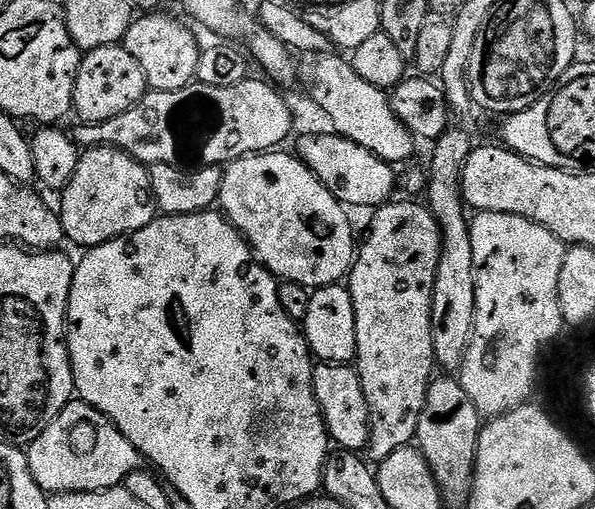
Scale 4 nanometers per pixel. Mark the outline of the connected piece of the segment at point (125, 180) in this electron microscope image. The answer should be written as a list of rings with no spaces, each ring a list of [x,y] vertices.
[[[100,146],[97,148],[86,149],[80,155],[77,162],[77,170],[73,174],[73,178],[69,178],[69,182],[61,189],[61,196],[63,201],[57,204],[57,211],[61,222],[63,223],[63,234],[68,241],[72,240],[75,244],[80,244],[80,249],[86,250],[89,248],[95,248],[98,244],[104,244],[110,240],[115,240],[118,236],[127,236],[130,232],[136,232],[141,230],[145,226],[149,226],[151,221],[156,219],[157,209],[155,207],[155,195],[151,192],[151,173],[148,165],[142,164],[140,160],[134,160],[130,154],[123,152],[120,148],[108,148],[106,146]]]

